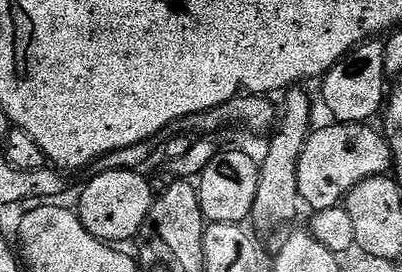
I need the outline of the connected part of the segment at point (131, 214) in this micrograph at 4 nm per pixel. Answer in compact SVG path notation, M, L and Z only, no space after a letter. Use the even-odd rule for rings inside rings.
M136 169L123 171L101 170L84 187L80 195L78 214L84 228L101 243L124 245L127 239L135 240L146 221L146 213L150 213L154 198L149 176Z

